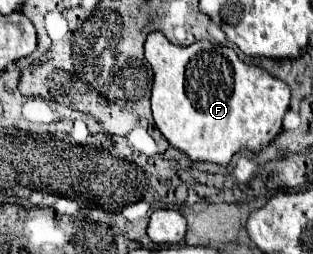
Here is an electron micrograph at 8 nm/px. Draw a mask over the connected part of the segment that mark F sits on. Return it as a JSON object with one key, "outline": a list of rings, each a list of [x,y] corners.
{"outline":[[[160,31],[148,35],[144,57],[152,65],[152,113],[166,141],[192,161],[228,165],[240,149],[262,151],[282,131],[290,89],[268,71],[244,63],[230,47],[198,41],[188,47],[170,43]]]}

